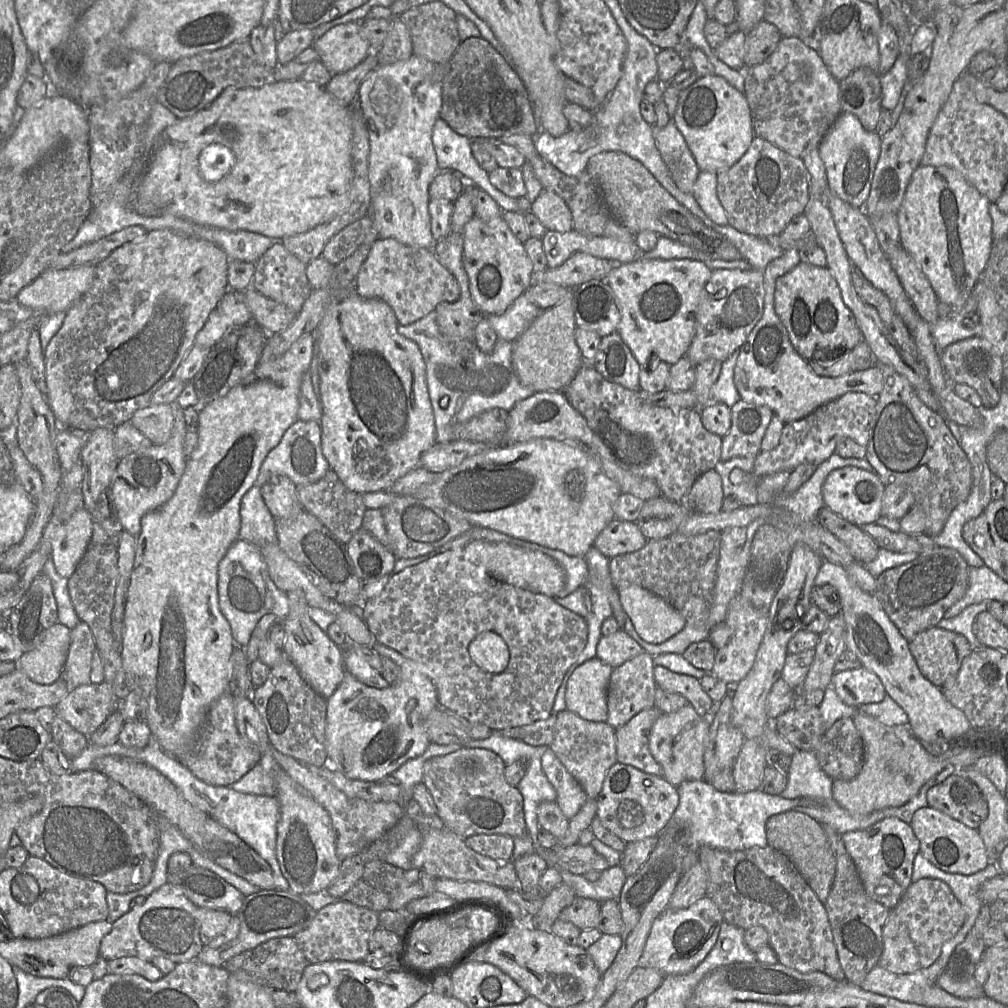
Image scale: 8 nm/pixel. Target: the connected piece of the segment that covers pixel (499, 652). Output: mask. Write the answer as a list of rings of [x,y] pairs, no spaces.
[[[493,631],[477,635],[471,641],[468,650],[473,662],[484,671],[501,673],[508,666],[508,646],[502,637]]]

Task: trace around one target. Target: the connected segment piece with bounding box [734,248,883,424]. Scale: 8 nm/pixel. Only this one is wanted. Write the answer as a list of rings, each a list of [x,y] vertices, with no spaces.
[[[795,248],[783,250],[782,255],[771,261],[763,270],[764,275],[764,307],[763,314],[756,323],[745,343],[738,349],[738,357],[734,368],[734,383],[742,401],[770,408],[774,415],[785,424],[799,420],[818,407],[835,400],[850,392],[862,392],[877,397],[883,388],[883,376],[877,365],[862,371],[851,371],[838,377],[817,375],[809,366],[808,361],[801,357],[790,342],[788,332],[775,313],[775,283],[785,273],[800,263],[799,250]]]

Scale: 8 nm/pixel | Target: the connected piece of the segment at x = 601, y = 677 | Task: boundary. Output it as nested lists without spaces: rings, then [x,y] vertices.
[[[597,657],[580,665],[568,680],[566,710],[585,720],[606,722],[607,691],[613,667]]]

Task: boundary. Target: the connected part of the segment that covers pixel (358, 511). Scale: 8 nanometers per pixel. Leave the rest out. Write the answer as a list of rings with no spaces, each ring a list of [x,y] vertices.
[[[328,470],[314,483],[296,487],[304,509],[316,516],[345,545],[362,528],[363,516],[367,510],[362,494],[349,490],[333,470]]]

